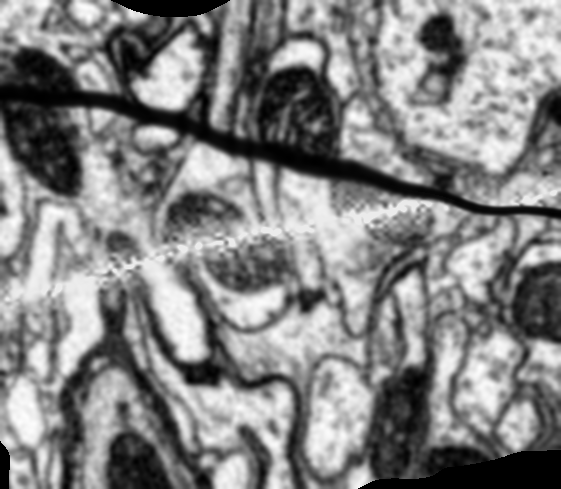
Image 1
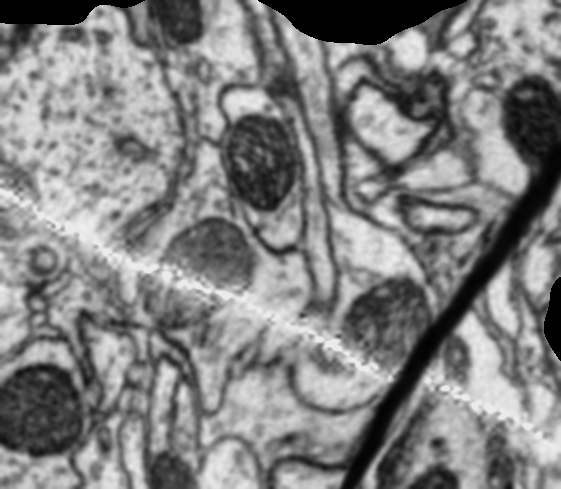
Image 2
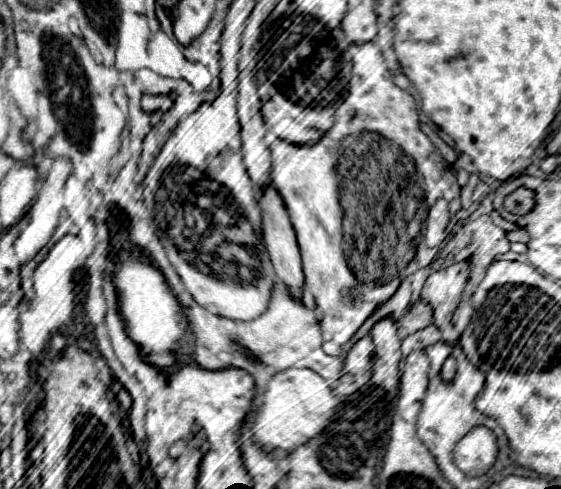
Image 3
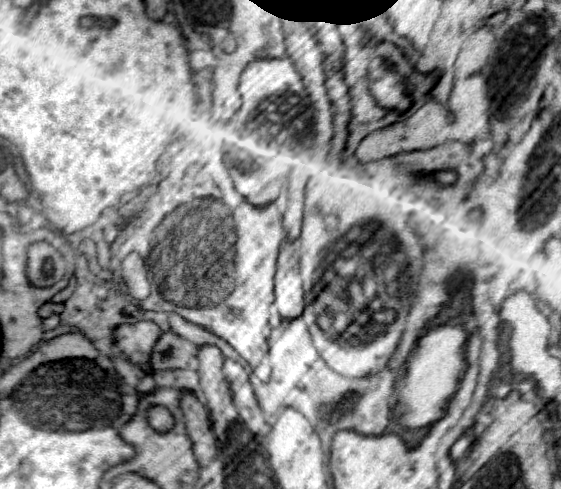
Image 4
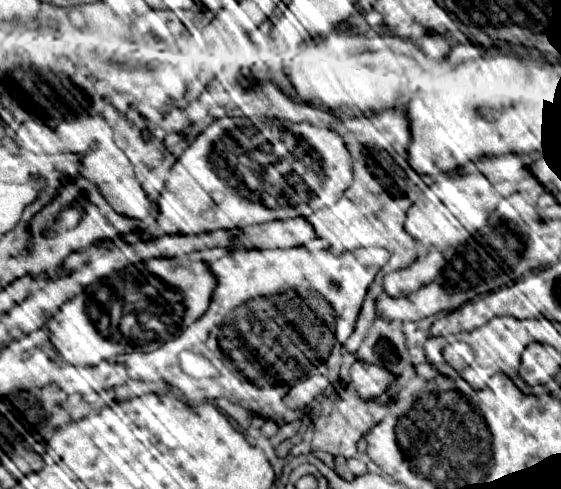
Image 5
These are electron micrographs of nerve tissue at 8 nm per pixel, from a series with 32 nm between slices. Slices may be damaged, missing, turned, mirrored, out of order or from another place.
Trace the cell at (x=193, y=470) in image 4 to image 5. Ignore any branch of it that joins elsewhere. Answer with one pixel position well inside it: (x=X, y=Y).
(x=499, y=346)

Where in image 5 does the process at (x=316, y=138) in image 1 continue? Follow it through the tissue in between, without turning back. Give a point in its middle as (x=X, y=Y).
(x=140, y=308)

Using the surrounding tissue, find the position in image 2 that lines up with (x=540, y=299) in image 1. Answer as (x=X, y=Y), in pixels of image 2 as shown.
(x=54, y=409)

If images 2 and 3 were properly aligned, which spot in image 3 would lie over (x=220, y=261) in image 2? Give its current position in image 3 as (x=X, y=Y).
(x=366, y=173)

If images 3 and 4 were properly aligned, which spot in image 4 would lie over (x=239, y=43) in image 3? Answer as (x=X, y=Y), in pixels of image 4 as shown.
(x=333, y=117)

